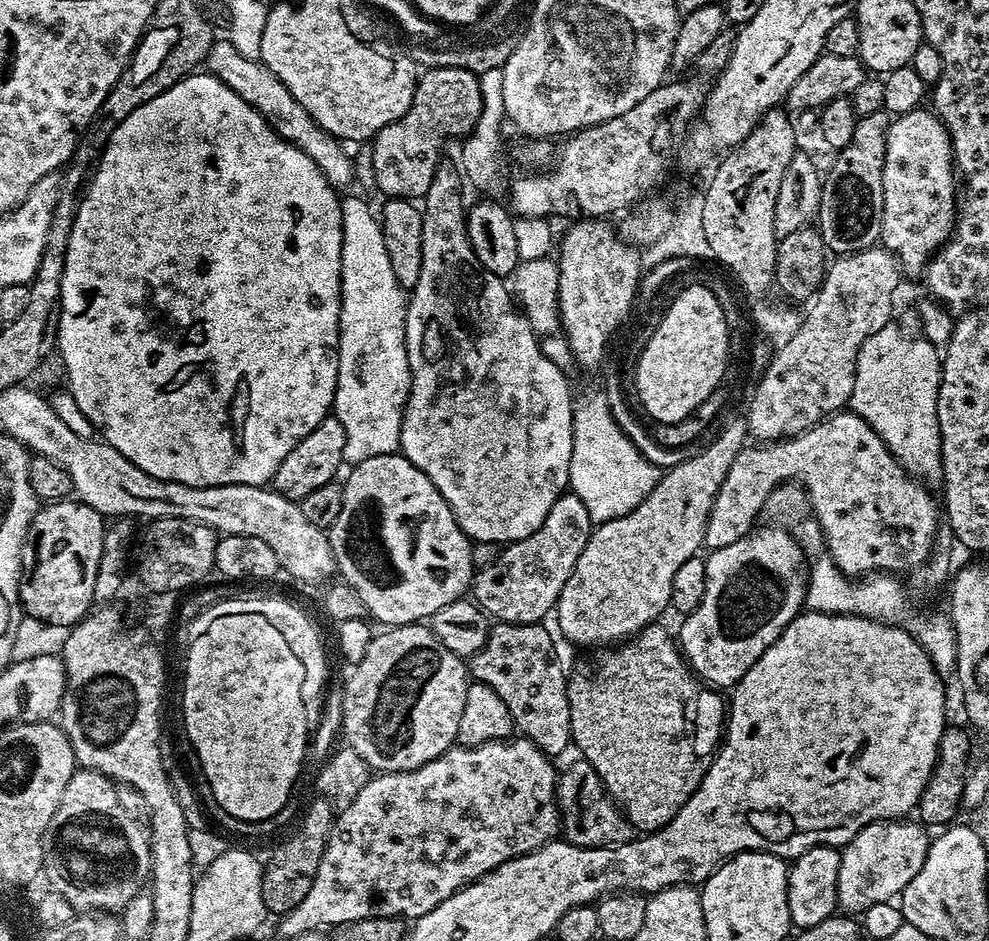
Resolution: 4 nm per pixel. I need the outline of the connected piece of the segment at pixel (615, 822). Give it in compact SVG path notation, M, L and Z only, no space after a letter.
M576 758L565 772L563 769L559 773L556 782L556 807L560 809L563 839L579 848L613 848L634 838L632 824L616 801L608 795L594 766L590 766L586 759Z

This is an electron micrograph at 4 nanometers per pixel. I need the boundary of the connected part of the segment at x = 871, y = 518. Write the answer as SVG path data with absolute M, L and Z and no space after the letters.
M853 411L834 412L802 434L777 440L767 446L752 447L756 448L741 448L714 498L704 535L705 545L709 549L730 546L730 542L738 542L738 538L751 532L769 494L785 482L796 481L808 493L814 520L816 516L828 539L827 555L832 557L833 564L845 576L864 578L869 574L908 574L926 562L931 554L936 528L942 521L937 497L935 500L924 489L927 487L899 464L882 438Z

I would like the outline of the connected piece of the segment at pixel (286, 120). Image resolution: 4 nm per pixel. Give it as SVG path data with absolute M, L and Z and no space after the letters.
M226 38L217 39L210 46L210 54L206 61L206 71L209 76L218 78L242 102L246 102L269 124L276 133L288 144L295 145L302 150L322 170L326 182L330 182L332 187L343 190L352 180L352 160L348 157L345 145L330 135L328 131L322 130L320 126L306 113L305 108L298 98L294 98L290 90L283 85L281 78L274 74L273 70L268 69L261 59L246 58L240 51L234 50L232 43Z

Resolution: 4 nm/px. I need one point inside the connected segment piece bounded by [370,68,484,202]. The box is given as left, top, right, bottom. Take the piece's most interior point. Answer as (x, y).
(448, 102)

